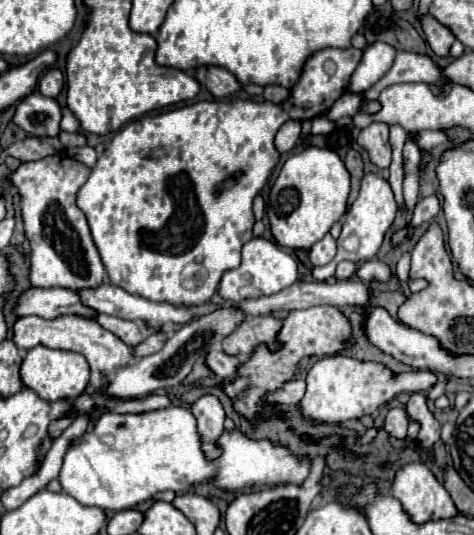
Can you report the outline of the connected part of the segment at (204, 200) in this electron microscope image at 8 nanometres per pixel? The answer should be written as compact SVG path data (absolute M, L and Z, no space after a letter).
M327 47L321 49L317 53L313 53L305 65L303 71L299 75L299 85L295 83L295 87L291 89L291 95L285 103L271 103L271 101L251 101L251 99L235 99L235 101L199 101L193 105L185 105L185 107L177 107L171 111L163 111L157 115L145 115L137 121L131 121L125 125L125 129L119 129L115 133L115 137L109 143L109 149L105 147L105 153L101 157L97 157L95 167L89 173L89 179L83 183L83 187L77 191L77 207L85 213L95 247L101 255L101 261L107 269L107 275L111 279L111 285L121 287L129 293L141 295L145 299L151 301L169 301L173 305L201 305L207 303L215 293L217 293L217 285L221 281L221 277L229 271L229 269L237 269L237 265L241 263L241 247L245 245L245 241L253 239L253 199L259 195L259 191L263 189L263 185L267 183L271 171L277 165L277 149L275 149L275 133L279 131L279 127L285 121L307 121L307 119L315 119L325 115L333 103L347 91L349 87L349 79L355 71L355 67L359 65L361 59L361 49L355 47L347 47L347 49L335 49L335 47Z

